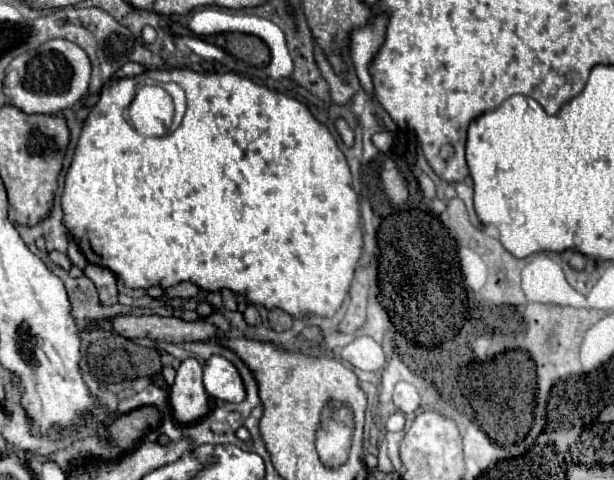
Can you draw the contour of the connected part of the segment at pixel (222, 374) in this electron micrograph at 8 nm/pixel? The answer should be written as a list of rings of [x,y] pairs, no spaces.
[[[211,355],[203,367],[205,391],[227,403],[241,403],[245,399],[245,385],[237,367],[223,355]]]

